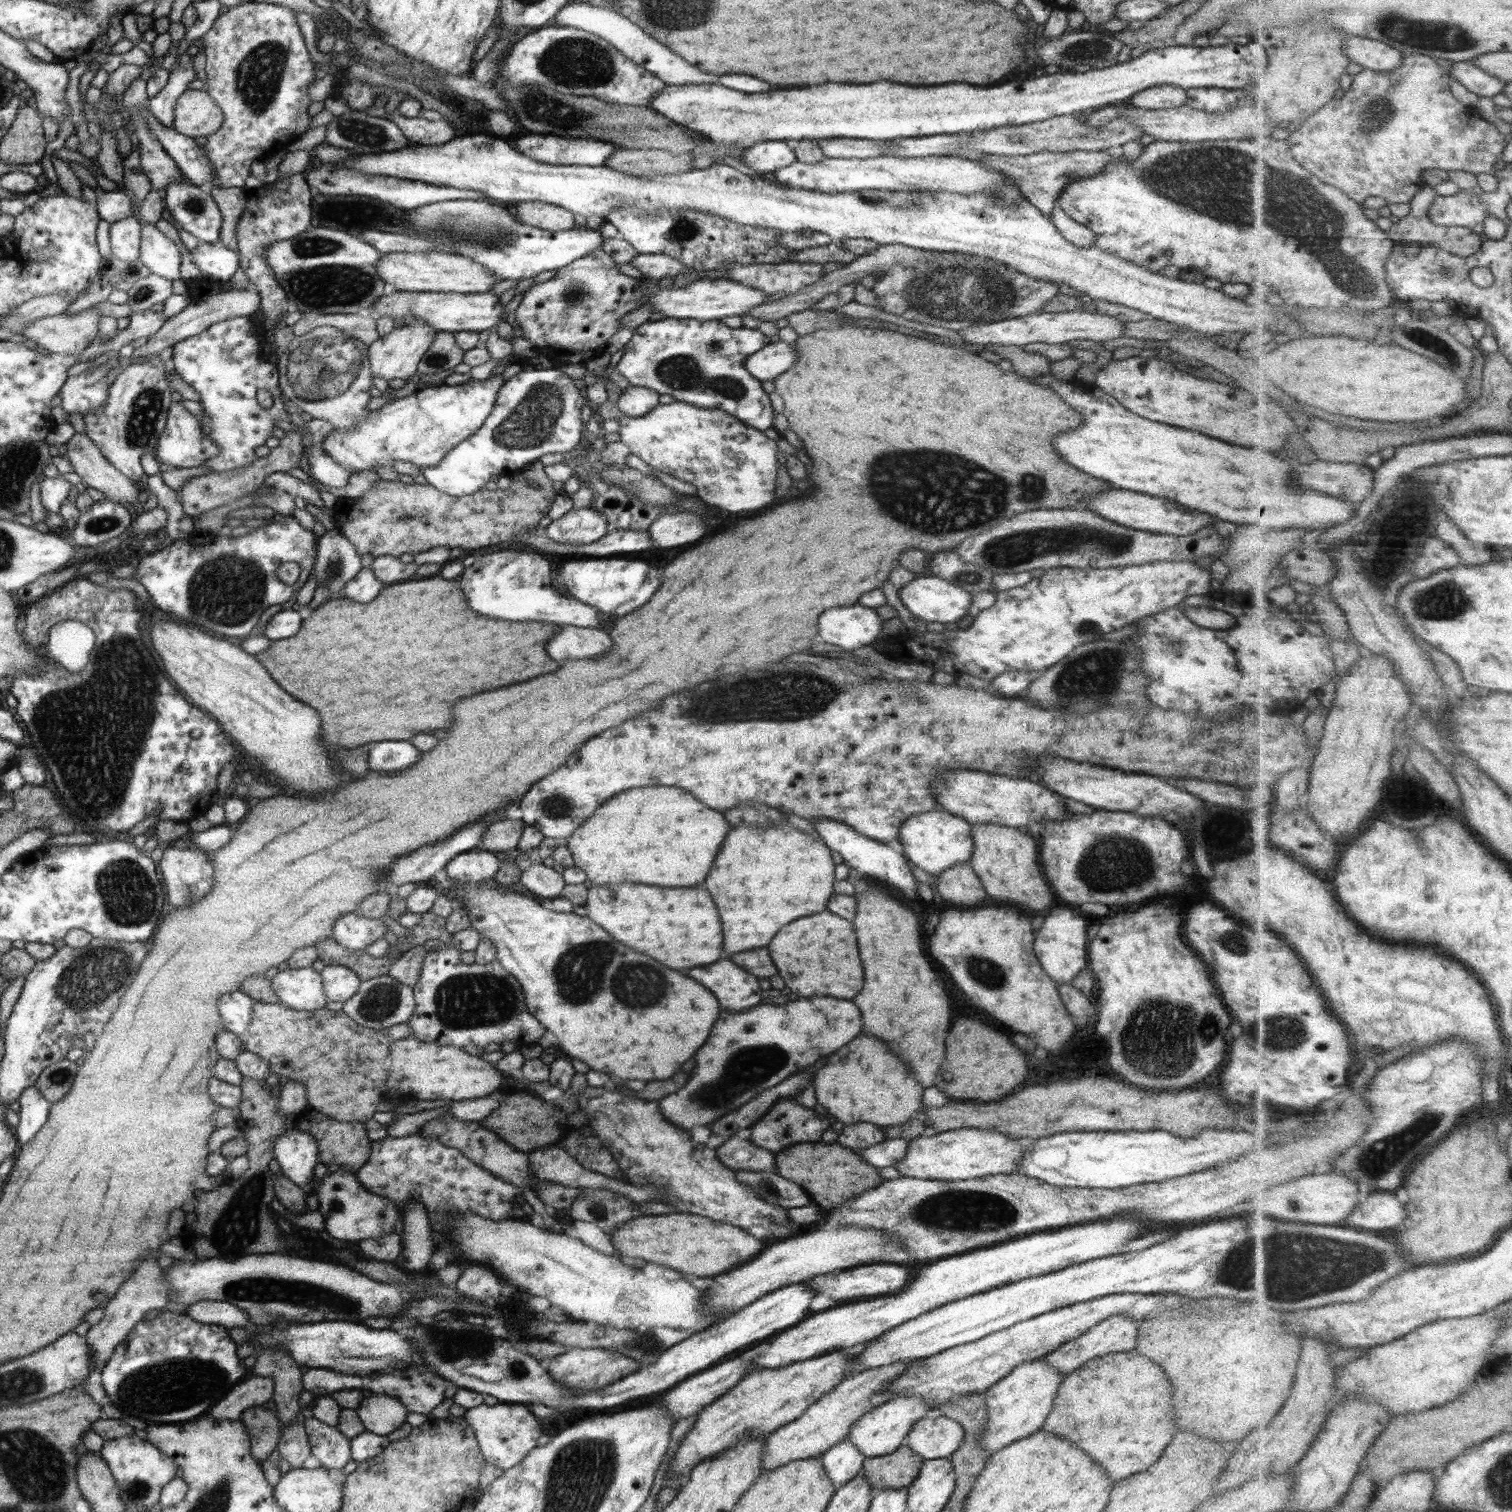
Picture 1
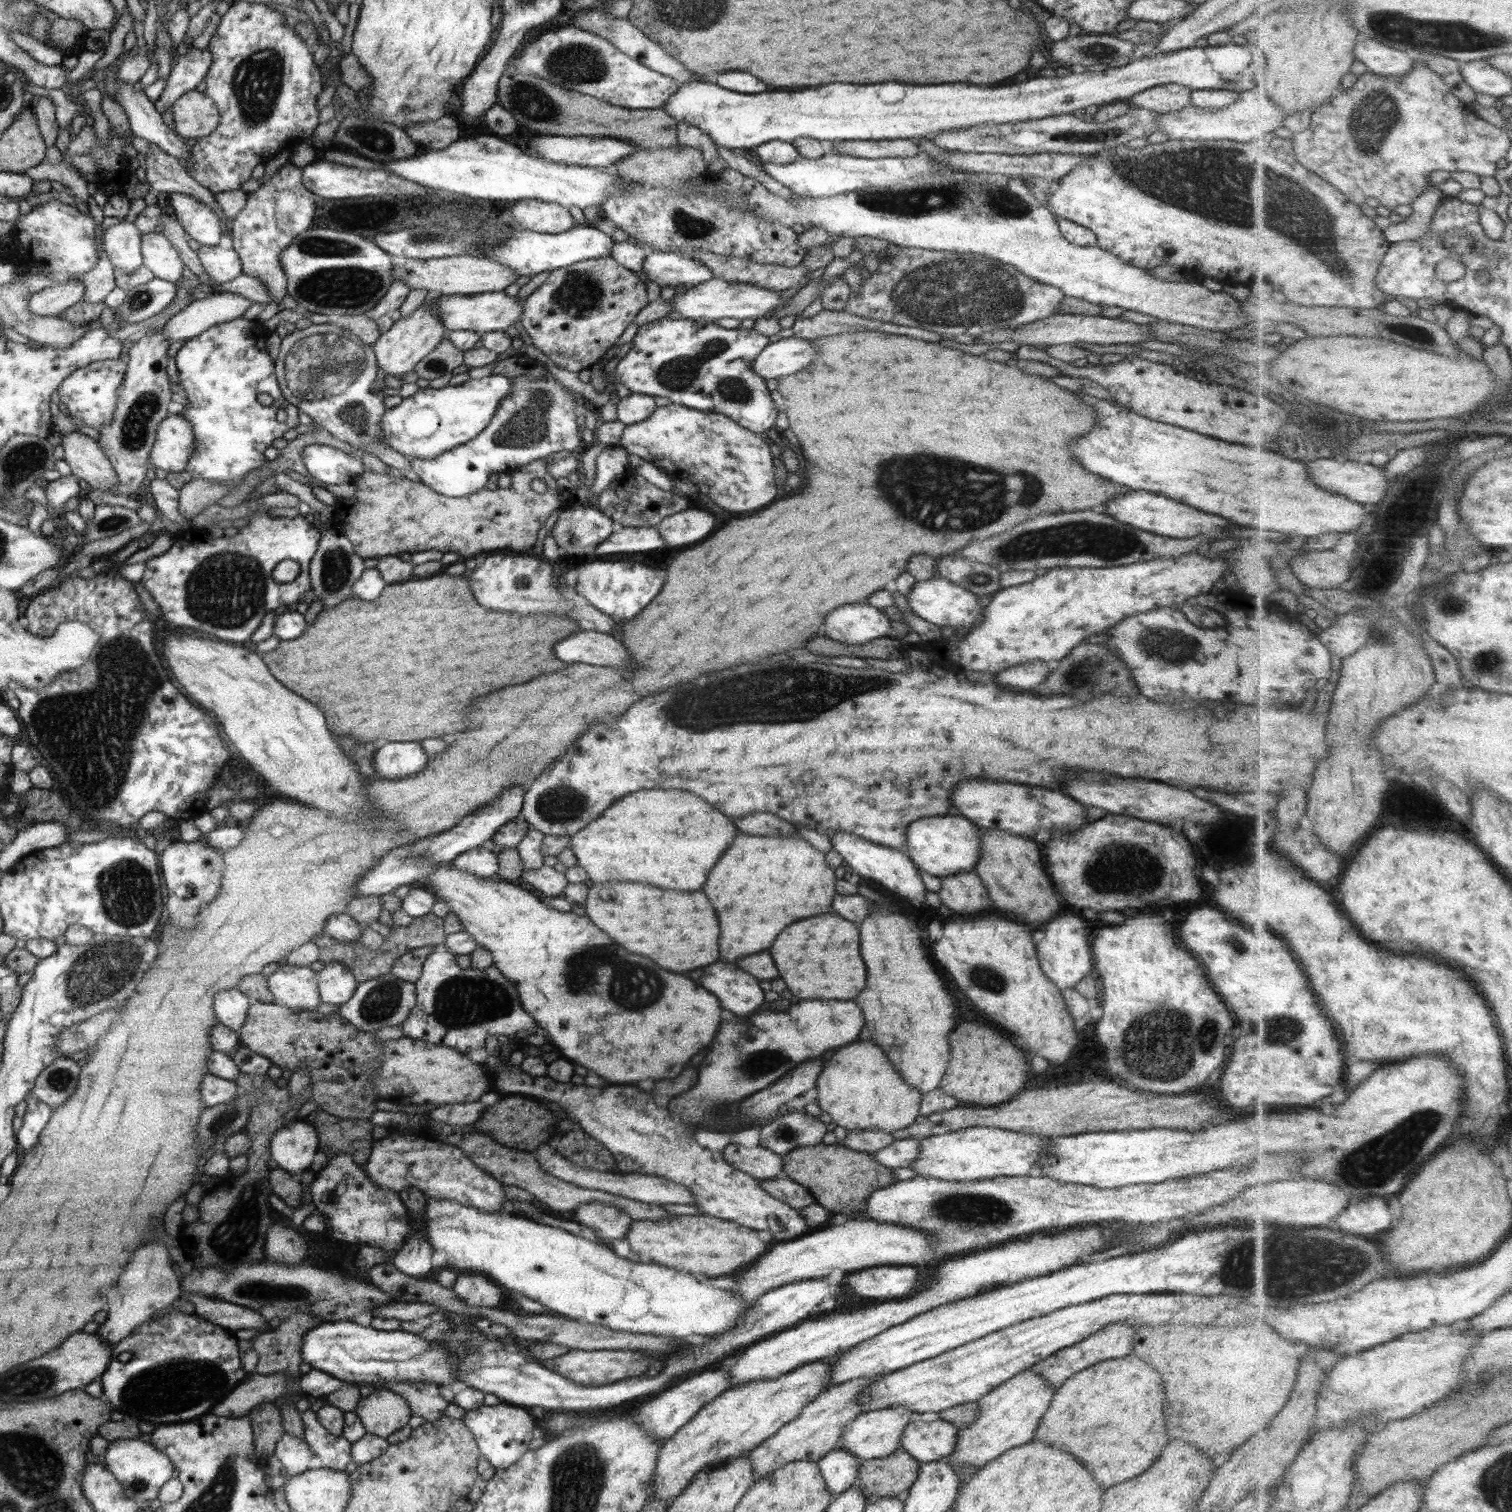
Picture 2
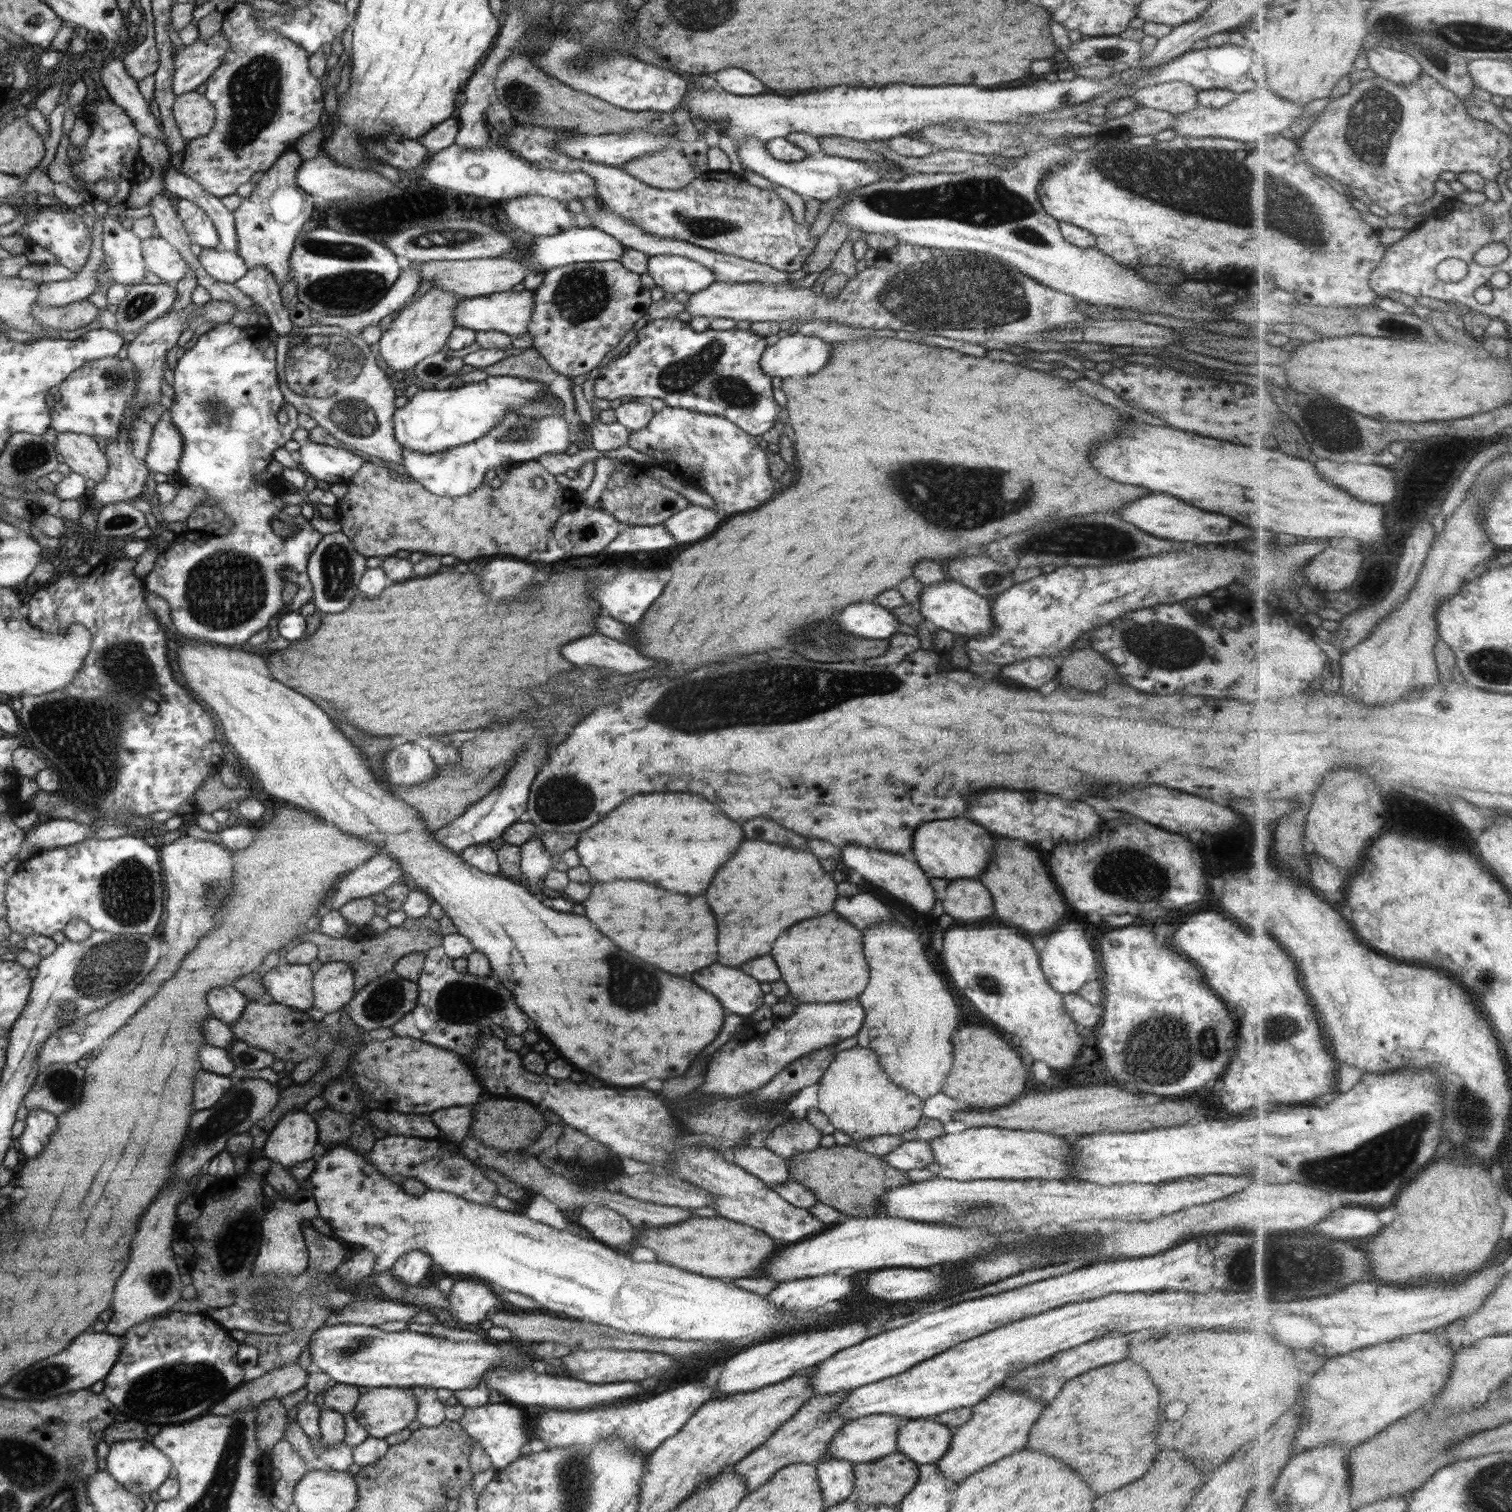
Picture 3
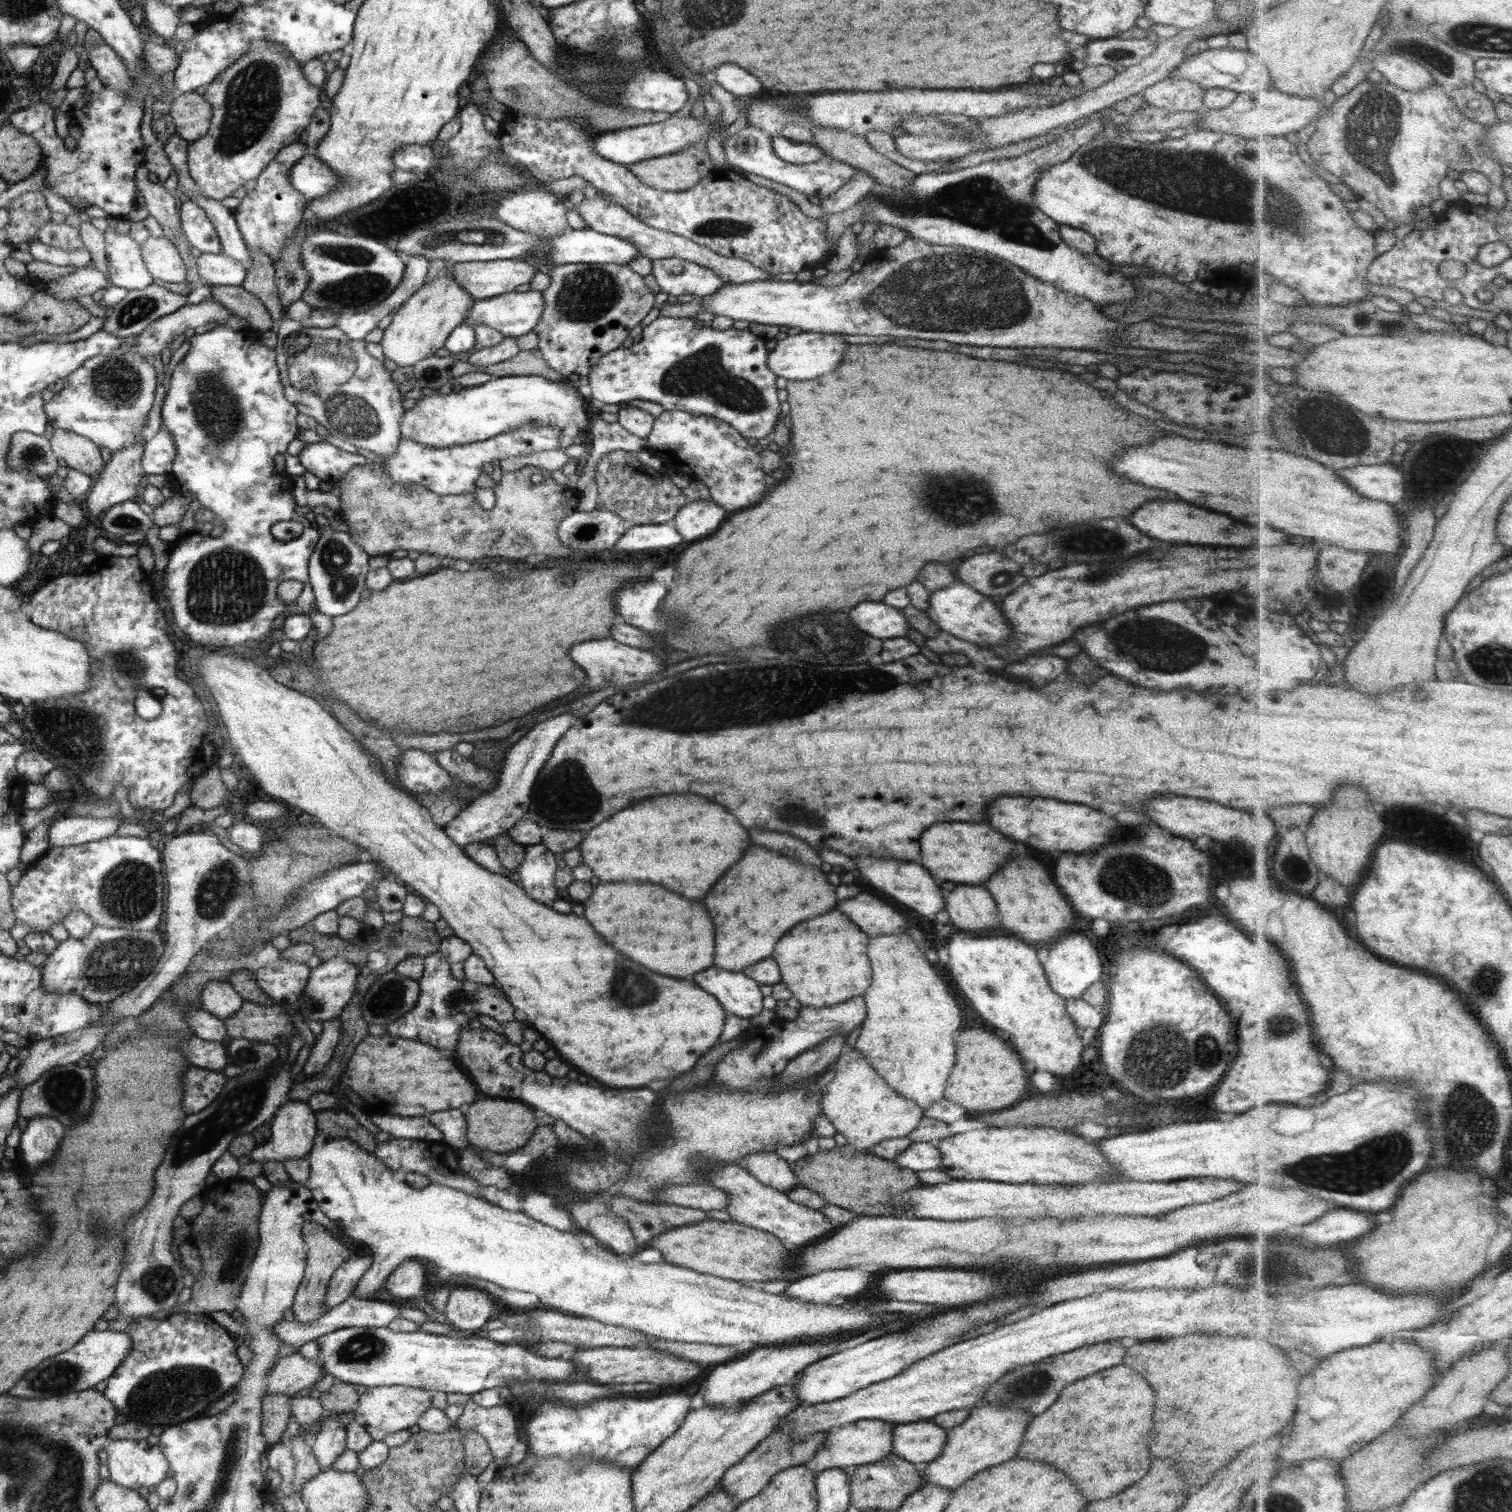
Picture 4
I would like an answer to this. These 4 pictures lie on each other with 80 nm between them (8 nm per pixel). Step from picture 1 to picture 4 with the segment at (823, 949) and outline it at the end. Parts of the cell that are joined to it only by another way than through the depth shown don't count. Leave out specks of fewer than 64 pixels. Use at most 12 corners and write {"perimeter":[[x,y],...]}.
{"perimeter":[[832,910],[772,958],[792,996],[822,1008],[872,982],[868,936]]}

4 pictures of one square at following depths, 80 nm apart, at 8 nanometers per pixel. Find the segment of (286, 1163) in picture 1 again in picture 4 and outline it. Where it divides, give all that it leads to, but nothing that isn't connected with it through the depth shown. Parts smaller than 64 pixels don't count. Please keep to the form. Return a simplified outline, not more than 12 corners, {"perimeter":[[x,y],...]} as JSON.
{"perimeter":[[287,1100],[270,1140],[252,1162],[306,1158],[314,1146],[314,1112]]}

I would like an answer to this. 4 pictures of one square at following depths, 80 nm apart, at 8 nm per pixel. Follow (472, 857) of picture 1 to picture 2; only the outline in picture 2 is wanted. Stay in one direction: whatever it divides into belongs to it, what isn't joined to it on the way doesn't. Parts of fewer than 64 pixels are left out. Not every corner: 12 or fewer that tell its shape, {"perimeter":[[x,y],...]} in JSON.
{"perimeter":[[490,846],[464,852],[451,862],[456,869],[488,879],[497,874]]}

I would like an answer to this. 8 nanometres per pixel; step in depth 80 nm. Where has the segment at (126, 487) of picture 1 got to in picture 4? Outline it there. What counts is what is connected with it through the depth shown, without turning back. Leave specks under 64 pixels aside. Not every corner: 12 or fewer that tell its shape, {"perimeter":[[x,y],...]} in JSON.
{"perimeter":[[60,428],[50,440],[69,468],[91,477],[106,466],[100,446]]}

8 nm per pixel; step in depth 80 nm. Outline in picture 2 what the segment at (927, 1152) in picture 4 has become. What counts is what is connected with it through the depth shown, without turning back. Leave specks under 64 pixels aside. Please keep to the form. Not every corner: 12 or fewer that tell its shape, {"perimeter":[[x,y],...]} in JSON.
{"perimeter":[[894,1139],[873,1155],[886,1168],[918,1158],[919,1140]]}

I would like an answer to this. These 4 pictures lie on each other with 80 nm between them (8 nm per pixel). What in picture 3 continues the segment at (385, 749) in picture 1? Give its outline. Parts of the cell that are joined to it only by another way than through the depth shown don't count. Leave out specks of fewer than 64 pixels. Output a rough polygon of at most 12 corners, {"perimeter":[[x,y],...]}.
{"perimeter":[[410,742],[388,752],[390,784],[412,786],[438,770],[428,750]]}

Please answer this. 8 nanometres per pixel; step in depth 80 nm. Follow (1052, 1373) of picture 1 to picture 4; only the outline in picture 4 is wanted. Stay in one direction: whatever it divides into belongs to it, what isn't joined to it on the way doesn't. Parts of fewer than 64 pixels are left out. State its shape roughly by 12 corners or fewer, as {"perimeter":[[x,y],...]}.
{"perimeter":[[978,1405],[924,1483],[954,1490],[1014,1458],[1032,1414]]}

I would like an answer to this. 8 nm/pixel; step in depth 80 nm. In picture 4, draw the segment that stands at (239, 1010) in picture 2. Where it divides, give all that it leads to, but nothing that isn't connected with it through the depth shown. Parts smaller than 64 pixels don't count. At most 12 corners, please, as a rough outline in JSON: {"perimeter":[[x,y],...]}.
{"perimeter":[[213,980],[202,992],[201,1008],[224,1021],[243,996],[227,980]]}

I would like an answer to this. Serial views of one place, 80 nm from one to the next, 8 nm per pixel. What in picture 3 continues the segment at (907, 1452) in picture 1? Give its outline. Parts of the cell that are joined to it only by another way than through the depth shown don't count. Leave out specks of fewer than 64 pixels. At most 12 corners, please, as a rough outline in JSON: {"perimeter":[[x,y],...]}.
{"perimeter":[[896,1452],[853,1465],[861,1507],[896,1507],[919,1479]]}

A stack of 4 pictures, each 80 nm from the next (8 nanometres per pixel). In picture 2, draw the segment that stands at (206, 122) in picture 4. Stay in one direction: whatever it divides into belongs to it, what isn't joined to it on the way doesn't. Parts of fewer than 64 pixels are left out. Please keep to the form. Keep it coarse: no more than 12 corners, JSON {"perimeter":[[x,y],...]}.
{"perimeter":[[196,89],[176,100],[173,128],[186,139],[221,122],[212,97]]}

